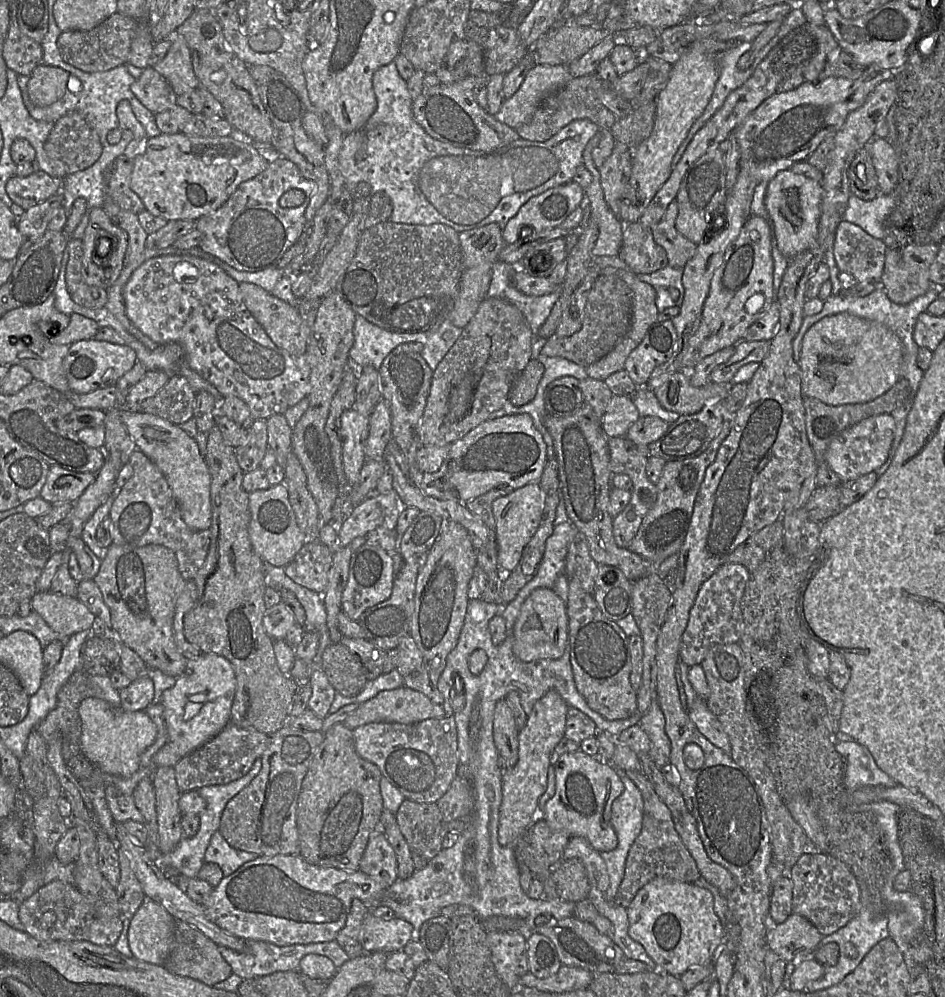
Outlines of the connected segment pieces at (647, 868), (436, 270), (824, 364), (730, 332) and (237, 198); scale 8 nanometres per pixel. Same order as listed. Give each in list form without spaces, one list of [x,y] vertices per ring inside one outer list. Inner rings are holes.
[[[642,771],[621,774],[626,774],[632,779],[643,798],[642,828],[629,849],[624,877],[613,900],[615,904],[628,908],[637,892],[655,878],[693,883],[701,877],[701,874],[674,827],[670,810],[656,794],[646,775]]]
[[[390,220],[382,221],[365,229],[358,241],[356,253],[342,273],[337,281],[334,291],[340,294],[347,304],[358,315],[363,316],[369,322],[392,332],[398,333],[419,333],[426,331],[436,330],[440,324],[447,318],[449,318],[451,311],[453,310],[455,301],[459,294],[460,278],[463,271],[463,256],[461,250],[461,244],[459,241],[459,233],[452,227],[445,224],[431,224],[431,225],[413,225],[394,223]]]
[[[849,313],[825,317],[807,331],[802,341],[802,395],[831,406],[872,401],[900,379],[902,361],[903,344],[885,325]]]
[[[751,214],[713,274],[700,324],[689,339],[687,352],[682,359],[682,371],[692,370],[704,358],[735,346],[743,339],[748,328],[774,302],[773,274],[770,224],[764,218]]]
[[[276,154],[269,156],[269,164],[262,173],[242,182],[222,206],[195,221],[195,229],[203,235],[198,247],[237,270],[258,271],[275,265],[307,227],[305,211],[316,183],[304,178],[290,160]],[[289,189],[303,192],[302,204],[290,208],[280,206],[280,197]]]

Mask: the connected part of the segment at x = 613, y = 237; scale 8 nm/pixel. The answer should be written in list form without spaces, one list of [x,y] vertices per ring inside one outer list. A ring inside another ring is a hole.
[[[597,132],[589,140],[583,152],[583,164],[592,175],[592,182],[585,190],[586,202],[590,206],[590,219],[596,223],[599,230],[592,256],[618,256],[625,224],[613,214],[604,198],[599,169],[595,166],[591,155],[599,140],[600,134]]]

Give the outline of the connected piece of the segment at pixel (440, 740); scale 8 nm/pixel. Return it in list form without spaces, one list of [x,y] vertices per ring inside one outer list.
[[[453,716],[410,724],[373,722],[353,730],[356,753],[375,764],[405,799],[436,803],[458,774],[457,728]]]

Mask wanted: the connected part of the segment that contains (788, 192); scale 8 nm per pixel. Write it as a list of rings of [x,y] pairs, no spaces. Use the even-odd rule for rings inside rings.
[[[790,169],[780,171],[768,182],[765,207],[774,226],[777,247],[789,261],[815,245],[818,237],[822,197],[821,183],[796,174]]]

